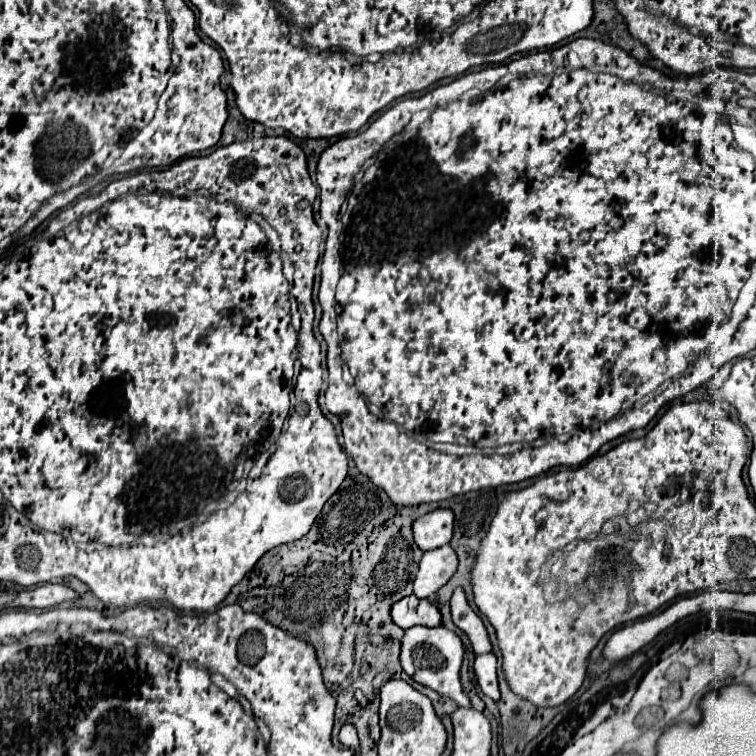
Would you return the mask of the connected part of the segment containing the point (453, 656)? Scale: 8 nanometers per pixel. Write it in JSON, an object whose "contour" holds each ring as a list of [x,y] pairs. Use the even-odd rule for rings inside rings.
{"contour":[[[438,625],[438,627],[410,627],[402,635],[402,643],[400,643],[402,669],[416,683],[422,683],[422,685],[430,687],[432,691],[436,691],[444,697],[450,697],[460,707],[470,707],[470,701],[468,701],[466,693],[462,691],[460,677],[458,677],[458,671],[462,667],[462,657],[464,657],[464,647],[462,647],[460,637],[442,625]]]}

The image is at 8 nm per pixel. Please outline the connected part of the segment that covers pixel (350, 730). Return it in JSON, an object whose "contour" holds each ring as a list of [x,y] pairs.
{"contour":[[[346,723],[346,725],[340,729],[340,741],[342,741],[344,745],[354,747],[354,749],[356,749],[356,745],[360,745],[360,743],[358,743],[358,735],[356,735],[356,729],[354,729],[350,723]]]}

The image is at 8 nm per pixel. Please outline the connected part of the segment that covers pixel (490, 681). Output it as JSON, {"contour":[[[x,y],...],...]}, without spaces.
{"contour":[[[494,653],[478,655],[474,659],[474,675],[476,675],[476,683],[482,689],[482,693],[488,695],[492,701],[498,701],[500,691],[498,691],[498,679],[496,679],[496,657],[494,657]]]}

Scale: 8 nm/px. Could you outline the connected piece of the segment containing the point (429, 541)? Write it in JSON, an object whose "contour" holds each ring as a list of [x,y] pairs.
{"contour":[[[450,509],[430,511],[414,521],[412,527],[414,543],[422,551],[442,547],[452,539],[452,525],[454,525],[454,513]]]}

